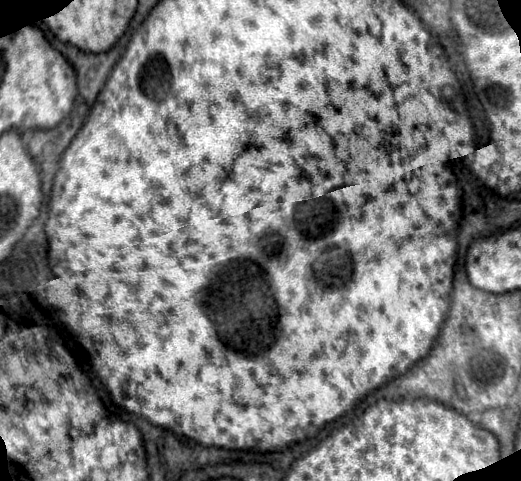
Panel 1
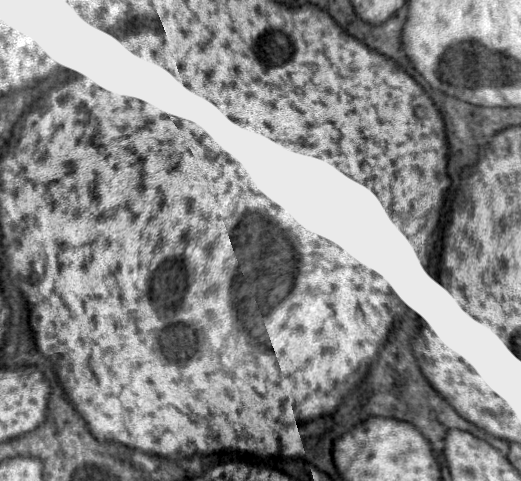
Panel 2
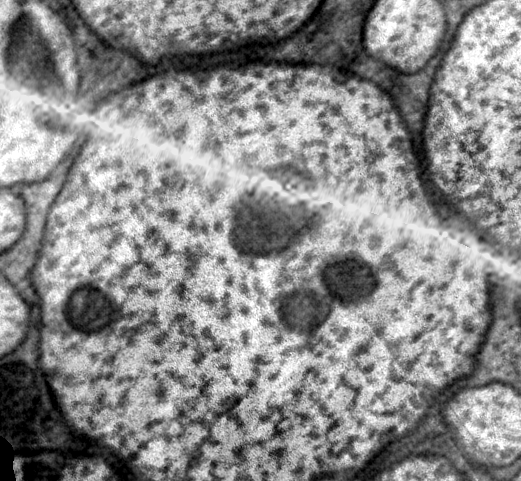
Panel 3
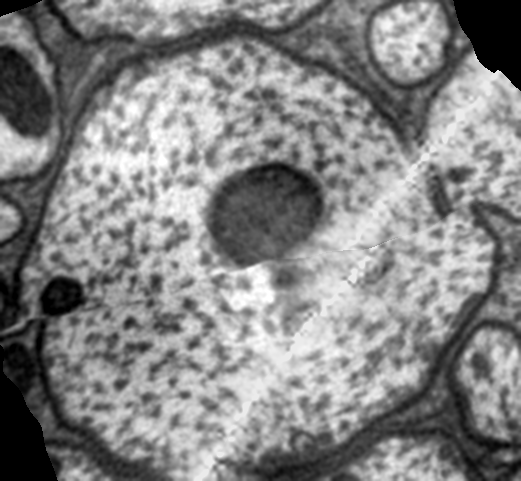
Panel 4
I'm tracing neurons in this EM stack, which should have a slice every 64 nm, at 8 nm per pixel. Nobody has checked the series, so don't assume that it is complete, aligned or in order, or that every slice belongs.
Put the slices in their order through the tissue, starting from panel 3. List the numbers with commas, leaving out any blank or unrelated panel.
3, 2, 4, 1

